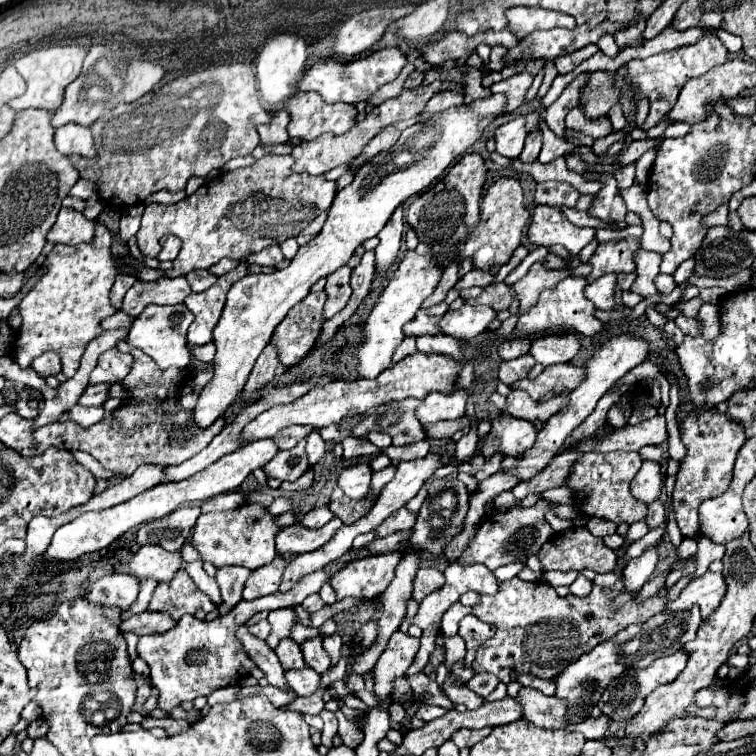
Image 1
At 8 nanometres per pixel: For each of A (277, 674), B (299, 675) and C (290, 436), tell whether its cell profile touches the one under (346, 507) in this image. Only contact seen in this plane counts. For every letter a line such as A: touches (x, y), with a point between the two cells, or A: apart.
A: apart
B: apart
C: apart

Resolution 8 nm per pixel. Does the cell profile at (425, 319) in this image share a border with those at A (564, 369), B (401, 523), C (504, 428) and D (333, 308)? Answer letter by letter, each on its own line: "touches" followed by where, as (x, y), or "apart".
A: apart
B: apart
C: apart
D: apart

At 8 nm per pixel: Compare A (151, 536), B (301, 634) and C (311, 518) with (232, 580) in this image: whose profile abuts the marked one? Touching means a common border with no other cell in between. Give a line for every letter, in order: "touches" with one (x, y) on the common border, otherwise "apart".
A: apart
B: apart
C: apart

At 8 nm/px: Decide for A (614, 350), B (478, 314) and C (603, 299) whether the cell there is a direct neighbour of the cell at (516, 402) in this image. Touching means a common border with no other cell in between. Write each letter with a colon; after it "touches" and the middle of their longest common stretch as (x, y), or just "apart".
A: touches (560, 409)
B: apart
C: apart

